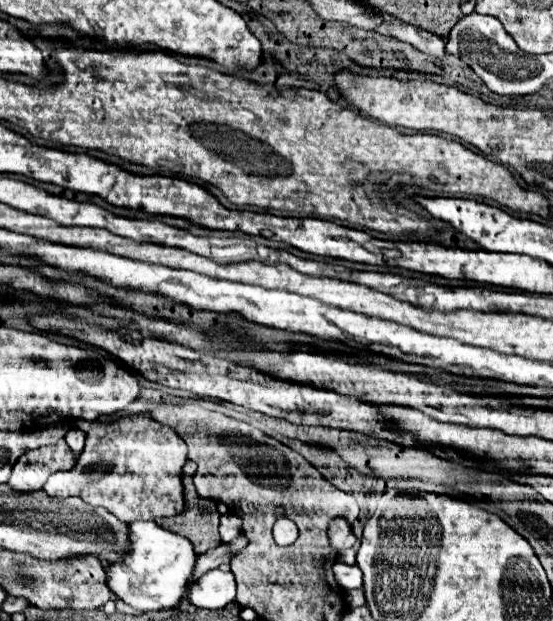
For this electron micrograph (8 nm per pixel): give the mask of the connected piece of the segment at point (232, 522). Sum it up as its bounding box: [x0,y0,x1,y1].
[219,514,242,542]

